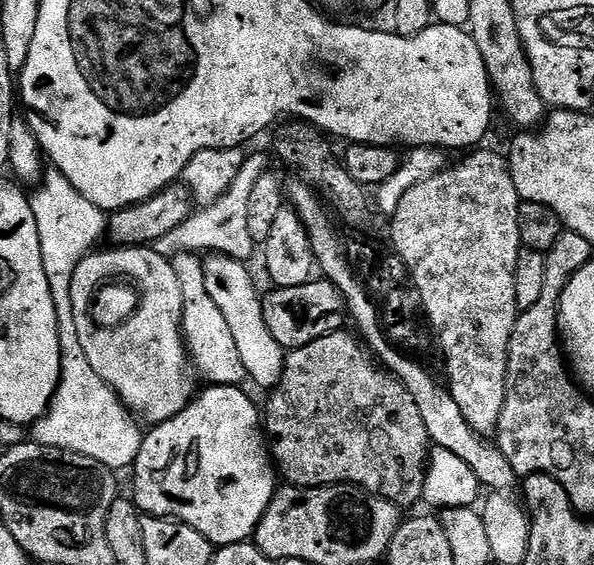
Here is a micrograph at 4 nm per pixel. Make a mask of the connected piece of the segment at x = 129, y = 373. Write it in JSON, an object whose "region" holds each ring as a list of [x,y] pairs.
{"region":[[[146,246],[109,249],[87,254],[72,276],[70,295],[76,336],[80,336],[88,364],[92,364],[93,370],[117,392],[119,400],[127,408],[143,423],[166,422],[179,414],[196,394],[196,367],[182,333],[182,296],[174,263],[169,257]]]}

